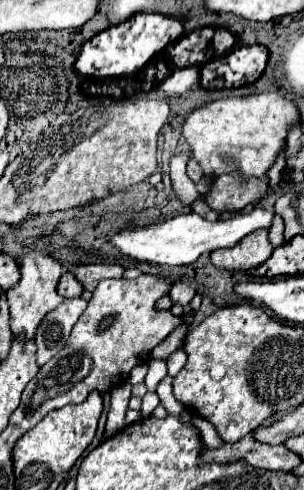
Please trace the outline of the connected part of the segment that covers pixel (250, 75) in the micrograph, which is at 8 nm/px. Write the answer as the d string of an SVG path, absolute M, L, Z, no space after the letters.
M241 46L201 66L201 88L223 90L253 84L265 70L269 52L265 46Z

